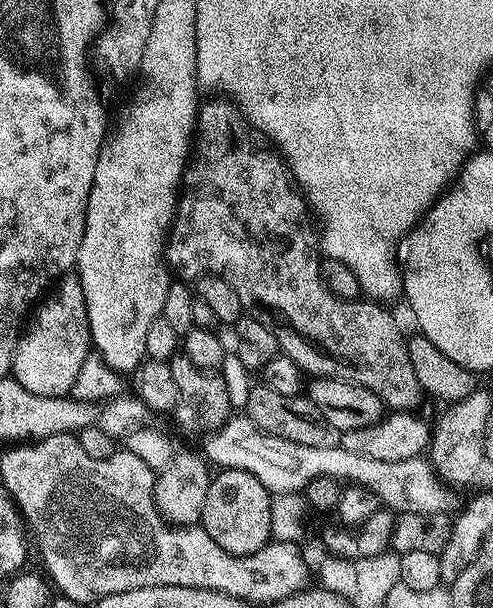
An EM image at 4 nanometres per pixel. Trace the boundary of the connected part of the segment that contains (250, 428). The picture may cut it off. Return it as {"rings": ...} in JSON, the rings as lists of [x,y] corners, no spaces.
{"rings":[[[245,414],[232,415],[219,428],[214,429],[206,437],[201,452],[204,457],[216,469],[232,468],[233,470],[245,470],[245,474],[253,474],[261,486],[265,486],[268,492],[276,497],[287,496],[290,492],[302,493],[305,486],[313,478],[331,476],[340,482],[352,482],[368,488],[370,492],[377,494],[380,505],[386,506],[396,514],[404,512],[430,512],[444,511],[442,481],[435,475],[434,469],[426,459],[414,456],[405,462],[377,462],[377,458],[365,458],[365,454],[353,454],[353,450],[345,450],[341,446],[301,446],[301,442],[289,442],[285,438],[277,438],[268,432],[262,432],[255,423]]]}

